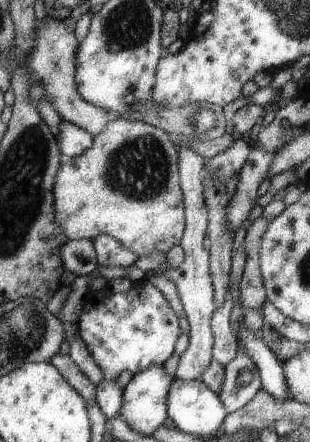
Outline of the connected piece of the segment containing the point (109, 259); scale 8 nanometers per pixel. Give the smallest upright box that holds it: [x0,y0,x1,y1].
[93,234,136,267]

